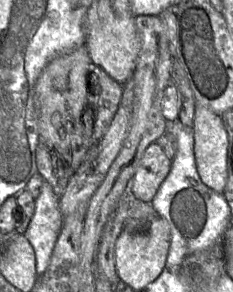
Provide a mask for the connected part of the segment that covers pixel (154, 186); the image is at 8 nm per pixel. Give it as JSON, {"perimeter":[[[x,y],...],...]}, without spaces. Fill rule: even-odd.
{"perimeter":[[[158,142],[145,150],[136,173],[132,178],[131,191],[135,198],[152,202],[159,187],[168,176],[172,160],[166,155]]]}

